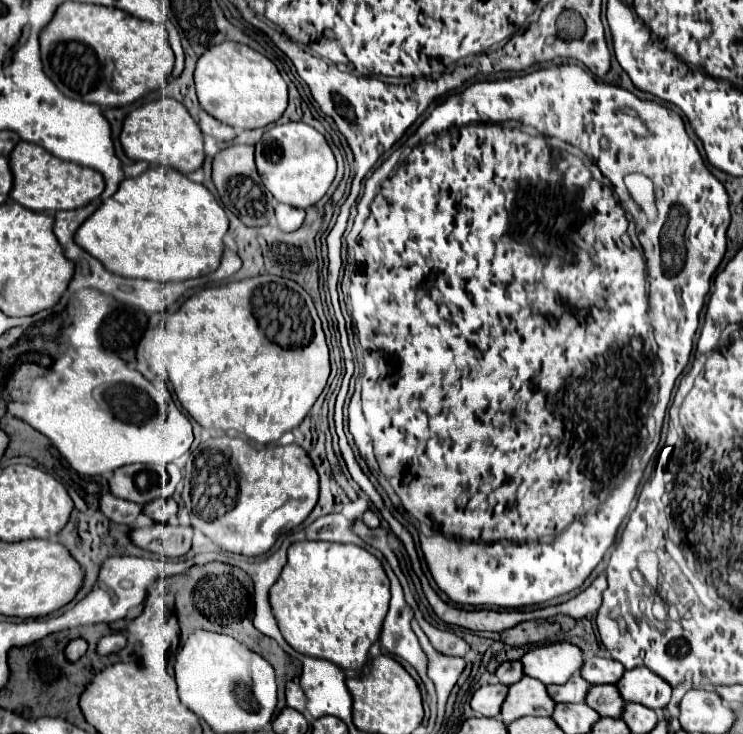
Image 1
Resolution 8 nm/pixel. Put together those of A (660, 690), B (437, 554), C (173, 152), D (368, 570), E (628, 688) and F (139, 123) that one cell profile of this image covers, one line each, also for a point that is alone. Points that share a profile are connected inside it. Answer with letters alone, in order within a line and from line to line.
A E
B
C F
D

